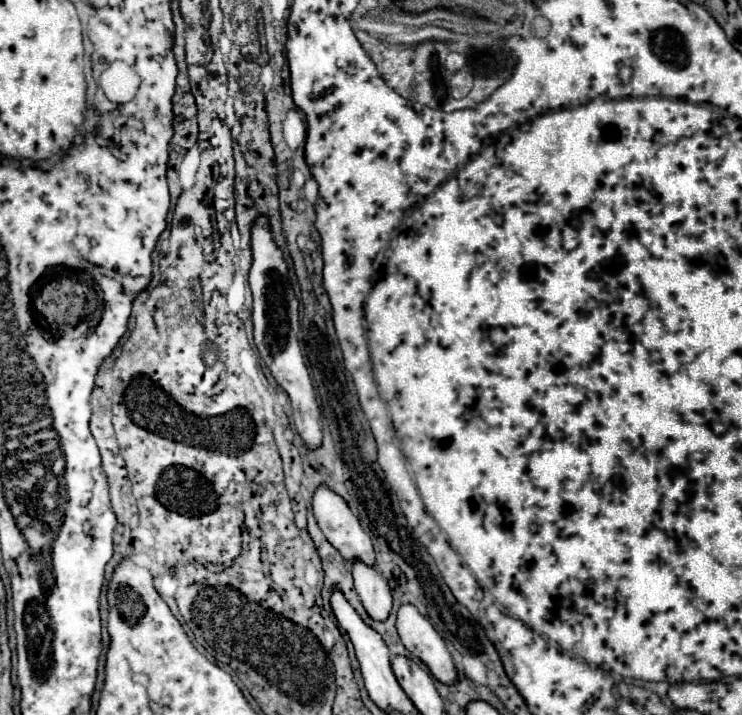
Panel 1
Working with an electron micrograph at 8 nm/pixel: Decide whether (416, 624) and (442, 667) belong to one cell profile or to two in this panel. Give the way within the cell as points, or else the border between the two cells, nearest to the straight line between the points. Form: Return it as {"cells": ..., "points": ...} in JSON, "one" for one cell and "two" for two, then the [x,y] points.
{"cells":"one","points":[[436,653]]}

